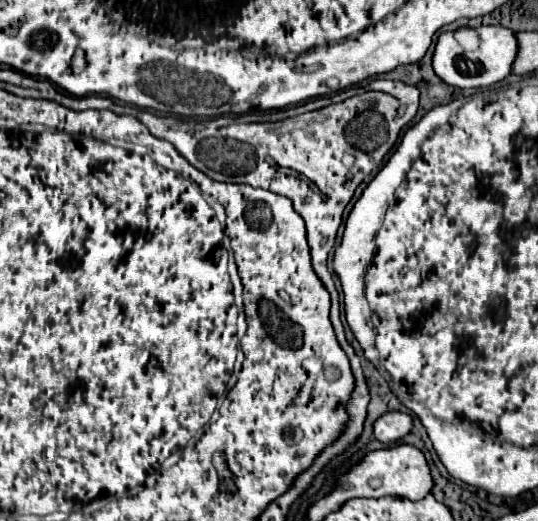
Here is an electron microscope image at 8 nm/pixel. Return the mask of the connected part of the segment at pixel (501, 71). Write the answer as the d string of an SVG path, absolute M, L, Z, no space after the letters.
M479 26L477 32L481 36L481 46L475 52L463 50L459 42L453 38L453 32L443 32L439 36L433 54L433 70L443 82L457 88L485 88L513 74L513 64L519 52L517 34L505 26Z

